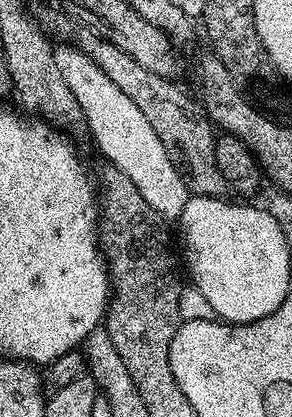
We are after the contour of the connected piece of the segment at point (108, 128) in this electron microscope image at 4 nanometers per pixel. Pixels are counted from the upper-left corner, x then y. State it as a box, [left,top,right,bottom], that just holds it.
[55,42,189,218]

